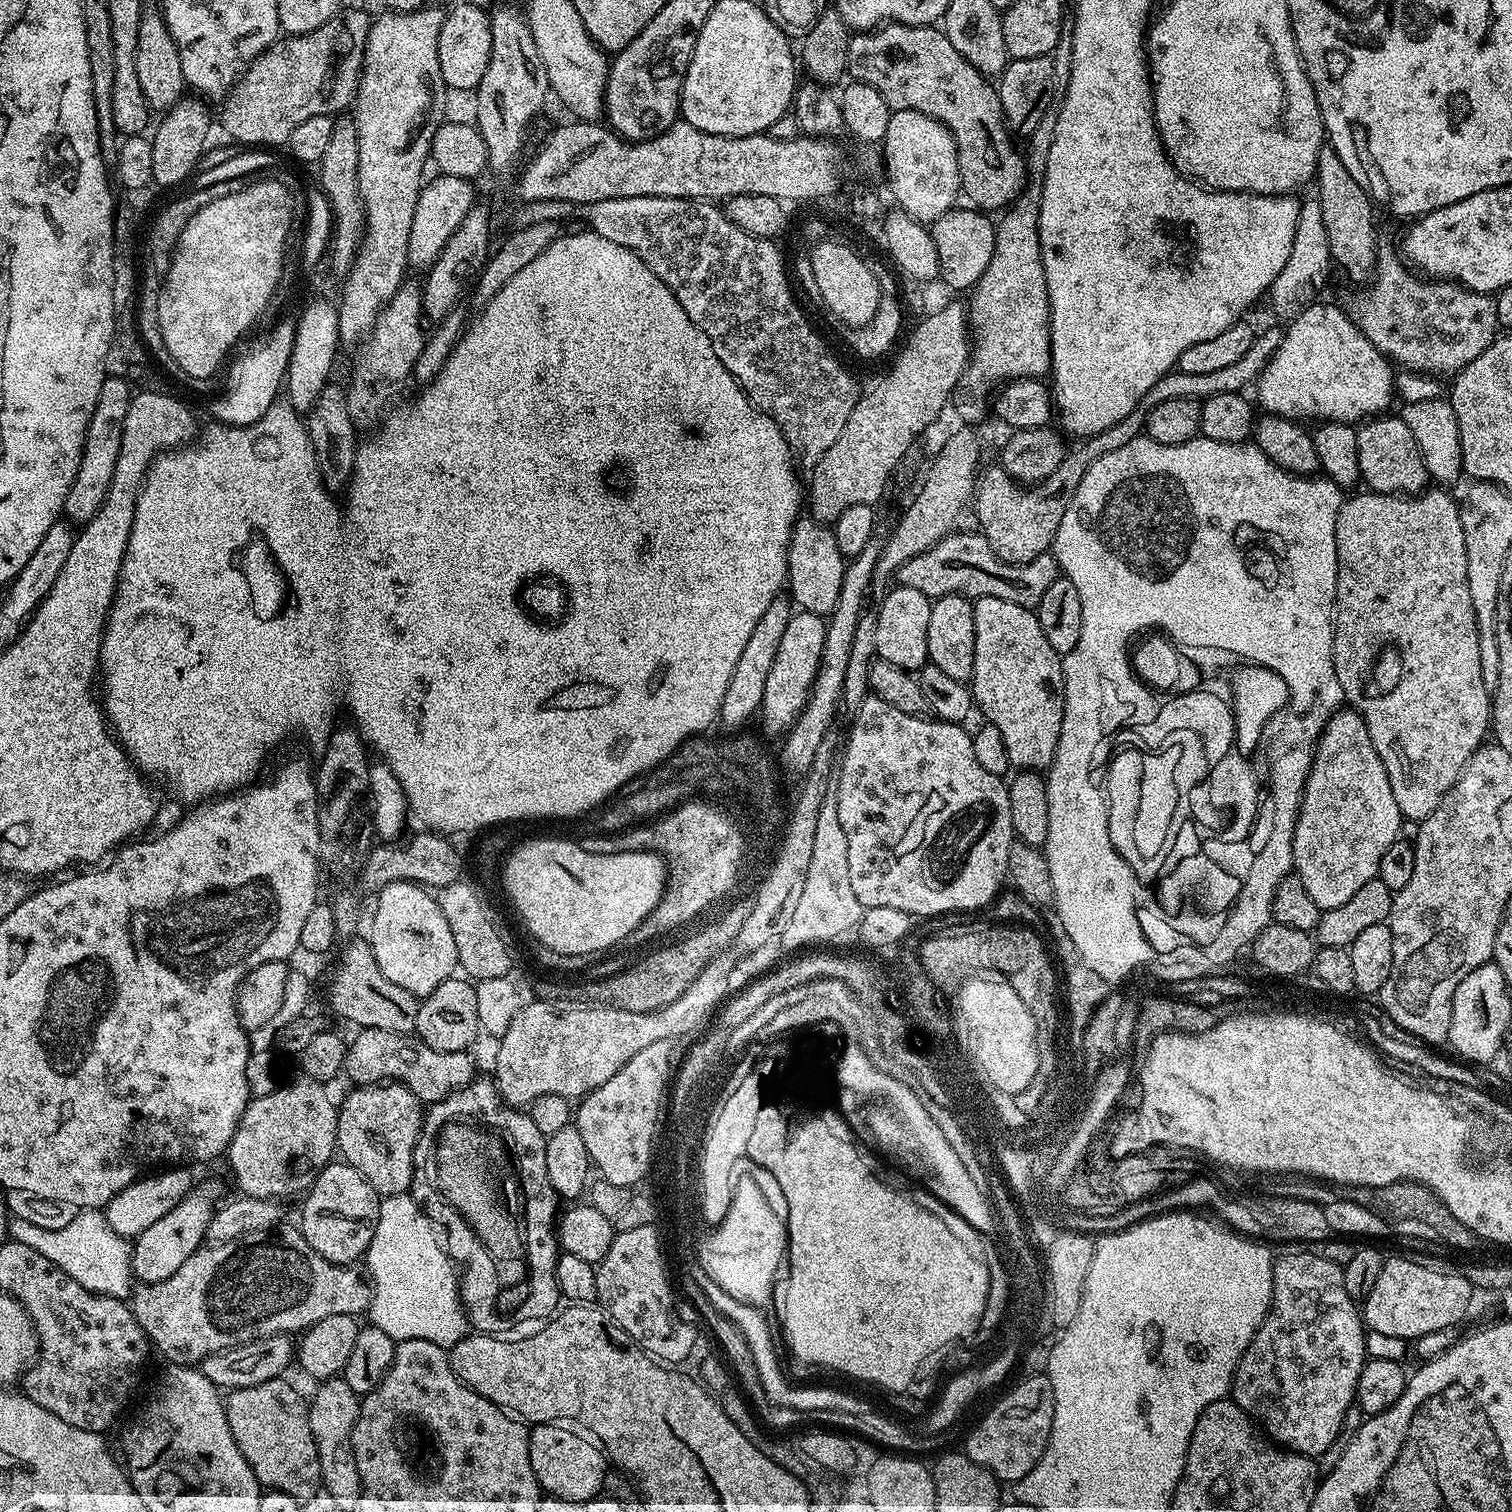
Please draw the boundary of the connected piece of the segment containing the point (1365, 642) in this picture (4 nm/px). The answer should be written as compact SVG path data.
M1432 486L1419 494L1393 494L1391 492L1373 492L1371 490L1357 491L1357 496L1349 495L1344 504L1338 510L1338 526L1336 527L1336 545L1338 546L1338 582L1336 583L1336 610L1334 613L1334 627L1332 629L1332 661L1334 662L1334 674L1338 674L1338 682L1344 691L1344 699L1366 722L1366 730L1370 730L1370 742L1374 742L1374 750L1378 750L1378 758L1382 758L1382 766L1386 766L1386 774L1390 778L1390 790L1394 790L1394 802L1398 802L1398 810L1405 821L1419 822L1424 820L1446 798L1446 794L1458 782L1466 762L1485 743L1490 732L1492 719L1492 702L1490 694L1486 690L1486 682L1482 682L1482 665L1480 651L1478 650L1478 622L1474 618L1474 605L1470 602L1470 585L1466 582L1466 538L1462 534L1462 518L1457 497L1452 497L1451 491L1440 486Z

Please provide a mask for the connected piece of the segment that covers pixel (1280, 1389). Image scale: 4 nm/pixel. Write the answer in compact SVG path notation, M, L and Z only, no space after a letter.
M1292 1250L1289 1252L1292 1252L1289 1256L1284 1256L1281 1260L1279 1257L1272 1265L1272 1307L1269 1308L1268 1317L1262 1322L1258 1334L1254 1334L1246 1354L1238 1362L1236 1373L1232 1379L1230 1398L1241 1410L1248 1413L1277 1445L1283 1446L1289 1452L1301 1452L1304 1456L1320 1458L1320 1455L1339 1438L1340 1428L1345 1427L1346 1414L1354 1406L1358 1378L1362 1374L1364 1361L1368 1356L1366 1342L1364 1341L1366 1325L1362 1319L1362 1312L1357 1301L1352 1300L1350 1294L1346 1294L1343 1267L1327 1261L1316 1250Z

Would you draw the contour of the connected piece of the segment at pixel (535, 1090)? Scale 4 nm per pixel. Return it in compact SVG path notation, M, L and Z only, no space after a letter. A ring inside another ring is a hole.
M701 971L696 976L695 982L685 990L682 996L679 996L674 1002L670 1002L667 1006L658 1012L631 1012L630 1010L622 1010L621 1008L608 1008L603 1002L577 1002L567 998L558 1000L546 1000L543 998L533 999L522 1011L516 1015L514 1022L510 1022L510 1026L506 1030L506 1034L499 1037L496 1048L496 1076L494 1075L494 1083L496 1089L500 1091L500 1097L504 1099L504 1103L512 1105L513 1108L523 1109L525 1106L531 1106L540 1096L567 1096L569 1098L583 1098L589 1092L593 1092L598 1086L602 1086L602 1082L606 1082L610 1078L614 1078L614 1074L618 1070L622 1070L622 1066L626 1066L626 1062L630 1062L630 1058L634 1058L634 1054L638 1050L644 1050L646 1046L651 1046L659 1040L671 1041L672 1036L684 1036L687 1032L692 1032L708 1015L713 1015L712 1008L706 1004L706 987L719 981L719 973Z

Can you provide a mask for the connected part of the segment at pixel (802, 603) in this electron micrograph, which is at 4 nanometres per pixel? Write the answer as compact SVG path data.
M804 515L793 524L792 538L788 541L786 588L791 593L791 603L799 611L828 618L831 617L834 606L838 606L838 594L842 594L846 558L838 550L835 531L811 515Z

